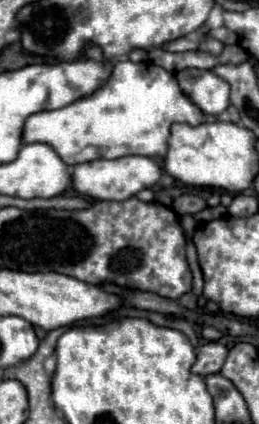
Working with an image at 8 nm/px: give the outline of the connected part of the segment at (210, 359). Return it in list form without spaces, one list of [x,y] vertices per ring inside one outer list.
[[[208,342],[204,346],[198,348],[198,358],[194,362],[192,372],[200,374],[200,376],[208,376],[208,374],[216,374],[220,372],[224,360],[226,360],[226,352],[228,348],[220,342]]]

